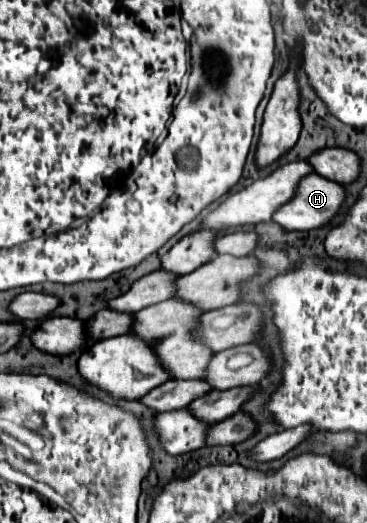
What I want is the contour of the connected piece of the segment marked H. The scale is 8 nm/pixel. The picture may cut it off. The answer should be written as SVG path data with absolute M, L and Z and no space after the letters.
M308 173L300 179L300 183L296 187L296 195L272 213L272 221L278 223L280 227L284 227L286 231L310 231L310 229L316 229L316 227L328 223L340 209L342 201L344 201L344 189L340 183L324 179L316 173Z

